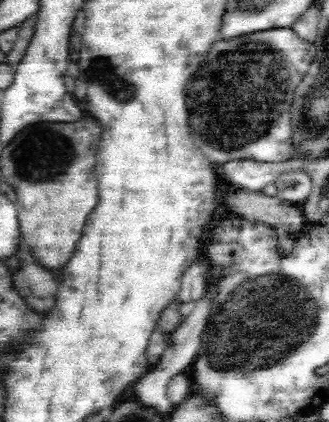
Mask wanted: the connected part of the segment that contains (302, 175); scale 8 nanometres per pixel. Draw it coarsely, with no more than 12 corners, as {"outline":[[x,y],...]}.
{"outline":[[288,171],[276,179],[277,197],[302,205],[313,176]]}

